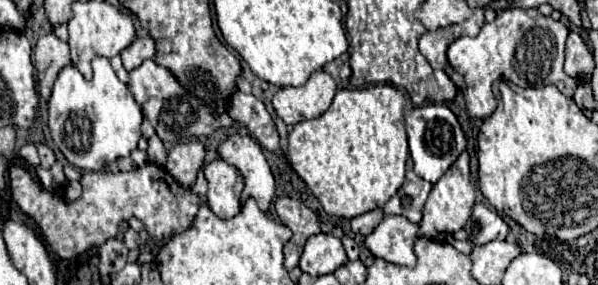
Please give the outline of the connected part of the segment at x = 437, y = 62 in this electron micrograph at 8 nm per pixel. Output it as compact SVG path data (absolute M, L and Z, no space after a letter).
M451 27L439 29L437 33L427 31L427 33L419 39L419 51L425 55L425 59L429 61L429 65L431 65L433 69L443 69L459 89L465 89L463 77L461 77L461 75L449 65L449 61L447 61L447 47L449 47L449 43L451 43L453 39L455 39L455 37L453 37Z

